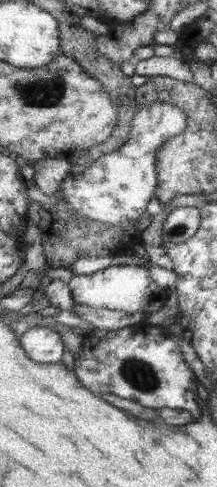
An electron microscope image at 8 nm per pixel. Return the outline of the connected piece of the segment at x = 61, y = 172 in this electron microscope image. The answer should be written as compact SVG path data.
M47 158L32 163L35 170L34 182L47 196L53 196L59 191L65 178L68 178L71 171L71 162L62 158Z

